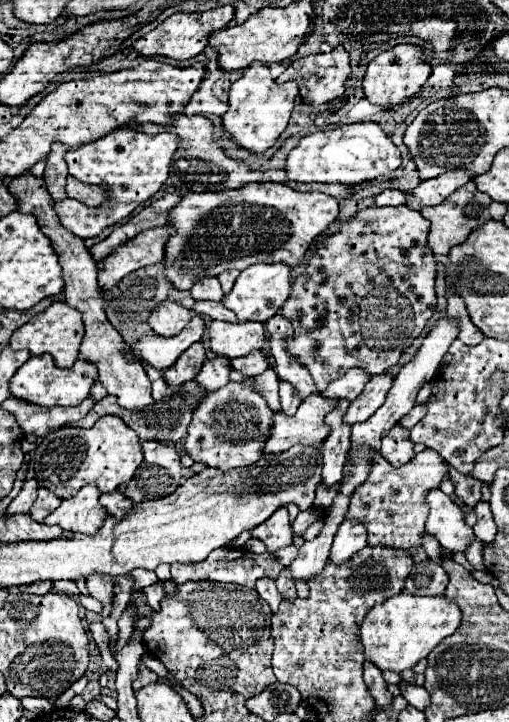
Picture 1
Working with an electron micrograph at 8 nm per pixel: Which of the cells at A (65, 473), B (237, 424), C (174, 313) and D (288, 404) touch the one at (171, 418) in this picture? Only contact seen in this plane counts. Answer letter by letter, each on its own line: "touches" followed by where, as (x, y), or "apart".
A: touches (111, 415)
B: touches (192, 417)
C: apart
D: apart

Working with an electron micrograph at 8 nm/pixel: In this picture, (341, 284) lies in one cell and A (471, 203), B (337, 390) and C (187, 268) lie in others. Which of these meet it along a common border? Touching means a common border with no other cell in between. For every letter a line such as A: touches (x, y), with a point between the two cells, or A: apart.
A: touches (428, 232)
B: touches (345, 373)
C: touches (312, 246)

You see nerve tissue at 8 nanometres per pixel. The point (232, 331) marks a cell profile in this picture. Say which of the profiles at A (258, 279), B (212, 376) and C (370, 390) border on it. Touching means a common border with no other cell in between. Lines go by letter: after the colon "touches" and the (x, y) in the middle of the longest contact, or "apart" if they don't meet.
A: touches (252, 320)
B: touches (223, 356)
C: apart

